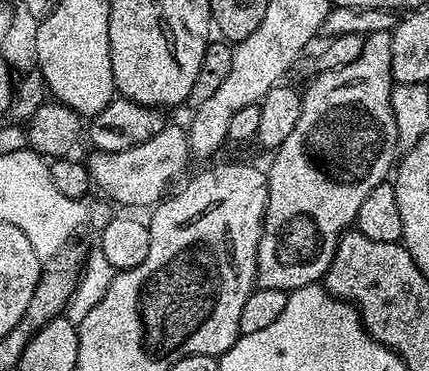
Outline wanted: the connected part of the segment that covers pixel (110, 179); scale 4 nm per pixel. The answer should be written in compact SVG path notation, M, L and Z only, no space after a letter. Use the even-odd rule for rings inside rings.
M173 123L159 130L155 138L147 142L139 142L139 146L131 146L131 150L118 152L93 150L90 153L90 156L87 156L87 163L89 177L92 178L94 185L98 189L101 187L115 203L130 204L133 208L147 207L148 209L156 205L168 193L165 191L186 175L185 167L188 166L189 160L191 161L189 133L182 125L180 128Z

